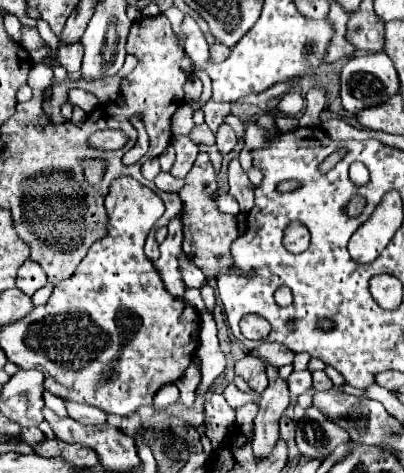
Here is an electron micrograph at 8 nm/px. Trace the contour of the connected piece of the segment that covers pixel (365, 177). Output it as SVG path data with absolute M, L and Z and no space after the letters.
M353 162L349 168L349 178L355 186L367 186L369 184L369 170L361 162Z

